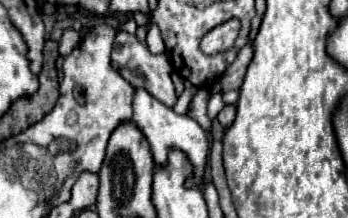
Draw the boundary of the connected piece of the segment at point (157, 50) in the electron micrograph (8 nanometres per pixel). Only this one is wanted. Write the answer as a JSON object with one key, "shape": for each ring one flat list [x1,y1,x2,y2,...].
{"shape":[[150,20,150,30,146,34,146,46,152,54,162,54,166,48,164,48,164,42,162,42,162,36,160,36,160,28]]}

